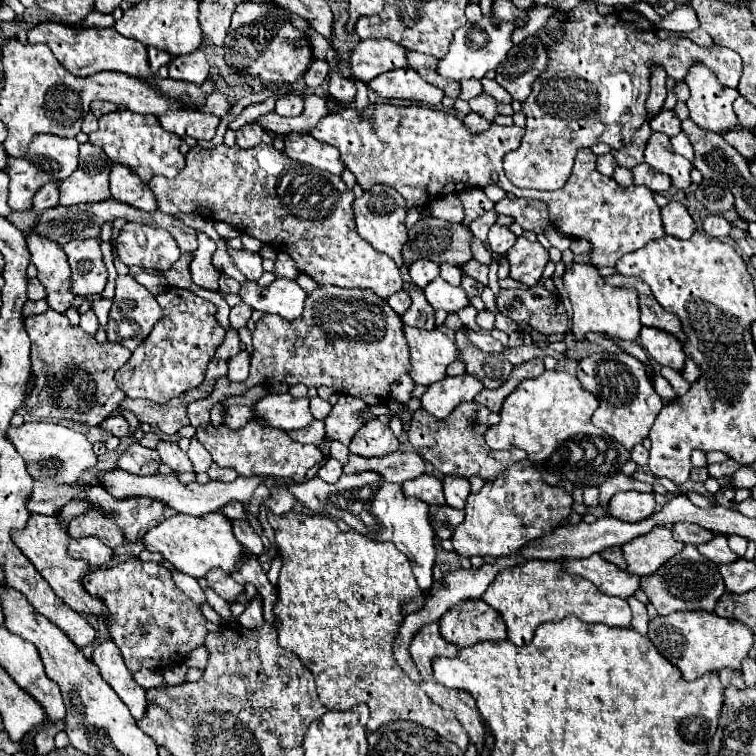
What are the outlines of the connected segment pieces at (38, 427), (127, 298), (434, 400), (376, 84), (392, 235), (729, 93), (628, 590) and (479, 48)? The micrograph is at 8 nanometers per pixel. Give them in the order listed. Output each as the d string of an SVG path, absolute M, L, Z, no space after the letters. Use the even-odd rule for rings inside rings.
M44 421L24 423L20 427L10 427L8 437L18 449L18 453L24 457L28 473L32 475L34 481L42 475L44 477L48 475L54 479L54 485L74 485L86 471L98 465L98 455L94 453L88 437L60 423L44 423Z
M132 275L116 277L116 295L110 309L110 321L108 321L108 331L106 331L108 341L120 343L128 347L130 351L134 351L146 339L146 335L150 333L150 329L160 317L162 317L162 309L156 303L156 297L146 287L142 287Z
M468 373L444 377L444 381L428 387L428 391L422 395L422 409L438 419L446 419L458 403L472 401L482 389L484 385L480 385L480 381Z
M394 69L382 73L380 77L368 83L384 99L408 99L408 101L422 101L428 105L440 105L444 99L444 91L436 85L428 85L414 69Z
M376 185L374 189L366 191L360 199L356 199L352 207L354 207L354 219L356 219L356 229L360 237L366 239L376 251L392 257L392 261L396 261L396 265L402 267L404 265L402 247L408 241L408 231L404 225L406 207L404 207L404 199L400 197L400 193L396 193L392 187Z
M700 63L688 71L684 81L690 87L690 99L686 101L690 119L700 129L724 135L732 125L736 125L738 119L732 111L732 103L740 95L738 89L720 85L714 73Z
M592 555L588 559L576 559L576 561L564 561L562 569L566 573L580 575L588 581L592 581L602 593L616 595L626 599L638 589L638 575L632 575L628 571L620 571L616 565L604 561L600 555Z
M490 11L488 15L482 15L476 23L466 23L460 29L456 29L450 51L446 53L444 59L440 59L438 65L438 73L442 77L454 81L462 81L468 77L482 79L486 71L496 69L504 61L504 57L512 49L512 33L518 29L518 25L514 21L500 21L500 23L492 23L492 21L494 21L494 13Z

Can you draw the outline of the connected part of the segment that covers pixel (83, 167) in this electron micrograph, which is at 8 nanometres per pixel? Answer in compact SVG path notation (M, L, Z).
M80 145L80 165L72 177L60 183L60 205L76 205L76 203L92 203L110 199L108 189L108 169L112 169L112 161L108 165L106 153L92 145Z

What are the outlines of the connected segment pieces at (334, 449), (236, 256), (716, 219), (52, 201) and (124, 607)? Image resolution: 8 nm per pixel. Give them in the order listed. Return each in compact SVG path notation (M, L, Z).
M332 443L330 457L336 459L336 461L340 461L342 465L346 465L346 461L348 461L348 447L342 445L342 443Z
M226 241L226 251L232 257L232 261L236 263L236 267L250 281L258 281L262 277L264 269L262 269L262 257L258 253L252 253L252 251L246 251L246 249L232 249L228 241Z
M708 215L708 217L704 219L702 229L704 229L704 233L706 233L708 237L712 237L712 239L720 239L720 241L722 241L722 239L728 237L732 225L730 225L722 215Z
M48 183L44 185L36 197L32 199L32 209L40 215L44 209L52 207L52 205L58 205L58 185L56 183Z
M138 557L112 567L94 569L84 577L90 595L104 599L110 609L108 631L122 651L130 673L140 669L160 669L182 663L188 653L202 645L208 635L202 611L176 587L172 573L160 563L144 563Z

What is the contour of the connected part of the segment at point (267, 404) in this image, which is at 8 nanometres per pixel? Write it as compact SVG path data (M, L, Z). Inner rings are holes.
M268 393L252 405L252 419L284 431L302 429L314 421L308 401L310 399L294 399L290 393Z

